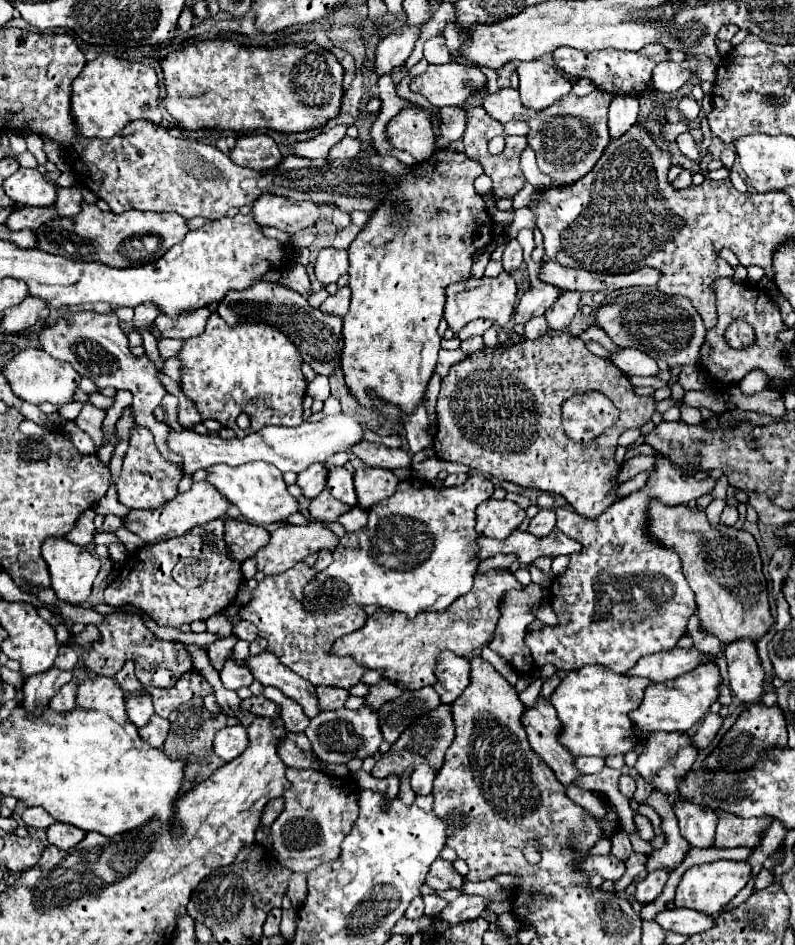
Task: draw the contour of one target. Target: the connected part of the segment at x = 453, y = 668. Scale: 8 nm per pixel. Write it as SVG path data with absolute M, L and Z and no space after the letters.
M440 654L440 662L436 666L438 682L434 690L438 692L442 704L452 704L470 682L470 660L456 654Z

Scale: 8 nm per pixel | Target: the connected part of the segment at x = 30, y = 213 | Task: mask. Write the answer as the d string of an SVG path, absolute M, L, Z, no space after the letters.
M24 206L22 210L16 210L8 216L6 228L8 230L22 230L22 228L38 230L44 222L48 222L54 216L56 216L54 206L50 206L50 208L28 208L28 206Z

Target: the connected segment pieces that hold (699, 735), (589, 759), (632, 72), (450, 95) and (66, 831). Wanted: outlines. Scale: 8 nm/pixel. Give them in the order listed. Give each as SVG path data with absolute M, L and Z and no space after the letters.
M708 712L704 716L700 728L696 730L696 734L690 738L692 740L692 746L696 746L696 750L704 750L710 744L710 740L716 736L716 732L718 732L720 726L722 726L722 718L718 714Z
M580 756L576 758L576 768L582 774L596 774L604 768L604 758L596 758L596 756Z
M652 44L652 46L644 46L638 52L624 52L624 50L614 50L614 48L604 48L604 50L592 50L592 52L584 52L584 50L576 50L576 48L568 48L568 46L560 46L554 50L554 66L574 78L588 78L594 82L596 88L600 90L608 90L612 94L618 96L652 96L656 94L654 86L652 86L652 70L660 64L660 62L668 62L668 50L660 44Z
M448 62L434 66L410 82L412 92L418 92L434 106L462 106L468 98L476 96L486 88L486 76L476 66L464 66Z
M60 822L52 824L52 826L46 828L46 830L48 830L48 842L50 842L52 846L60 848L60 850L68 850L68 848L76 846L76 844L86 836L84 830L80 830L80 828L76 828L76 826L60 824Z

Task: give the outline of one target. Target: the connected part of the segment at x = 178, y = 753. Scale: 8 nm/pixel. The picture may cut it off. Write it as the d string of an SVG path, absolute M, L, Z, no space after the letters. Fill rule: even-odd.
M192 698L190 702L182 704L180 708L176 708L172 714L170 714L170 734L162 746L162 750L170 756L170 758L186 758L188 760L188 766L186 766L186 780L184 780L184 786L182 786L182 792L186 790L192 790L194 786L198 786L200 782L204 782L206 778L210 778L210 774L214 770L218 770L220 766L224 766L226 762L220 760L214 750L212 750L212 740L214 740L214 734L220 730L220 728L226 728L226 726L234 726L238 724L240 720L234 718L234 716L226 716L226 714L212 714L210 710L204 708L202 704L202 698Z

